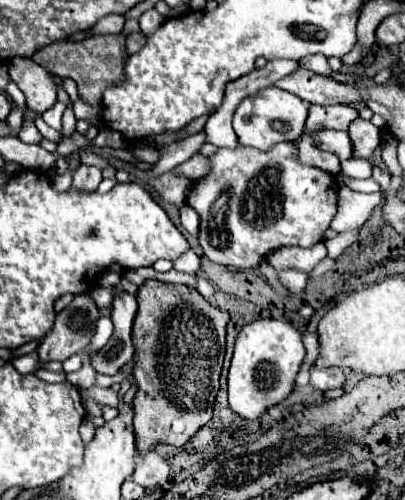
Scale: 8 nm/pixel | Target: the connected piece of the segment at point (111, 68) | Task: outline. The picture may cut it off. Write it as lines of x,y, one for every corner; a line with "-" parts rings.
95,35
83,41
57,41
35,51
33,59
57,77
71,77
79,87
79,99
97,107
103,89
123,79
123,61
127,59
125,35

